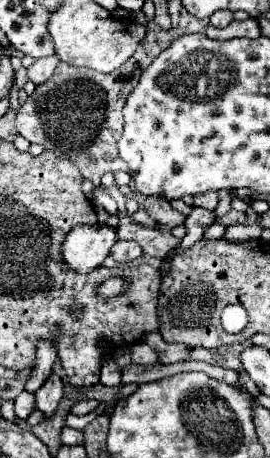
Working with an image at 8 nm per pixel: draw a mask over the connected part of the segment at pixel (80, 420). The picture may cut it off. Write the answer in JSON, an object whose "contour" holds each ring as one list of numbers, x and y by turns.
{"contour":[[90,412,86,416,74,416,74,414,68,414,66,418,66,424,72,426,72,428,78,428,78,430,84,430,88,426,88,422,92,422,96,418,96,412]]}

